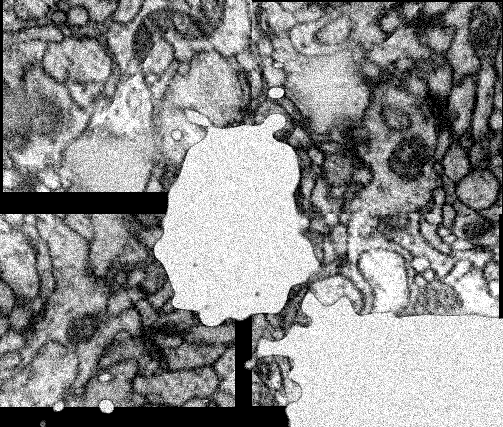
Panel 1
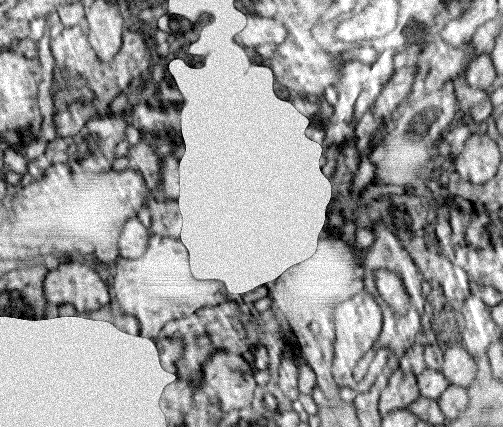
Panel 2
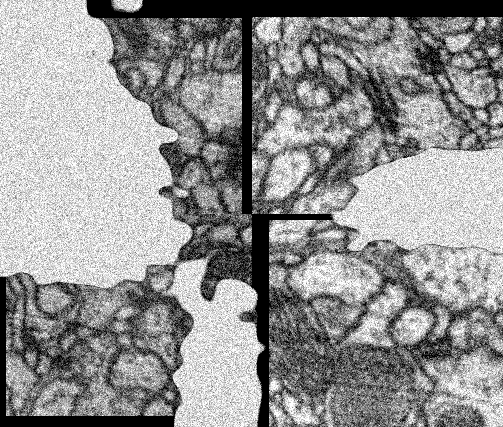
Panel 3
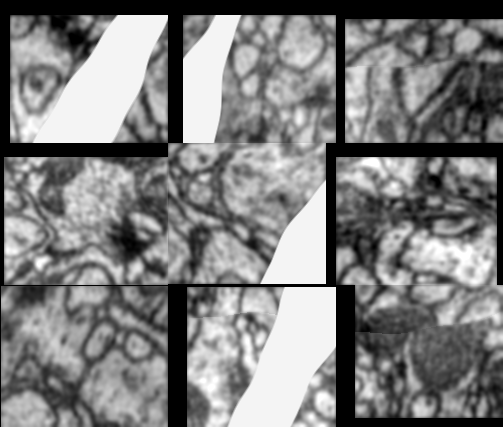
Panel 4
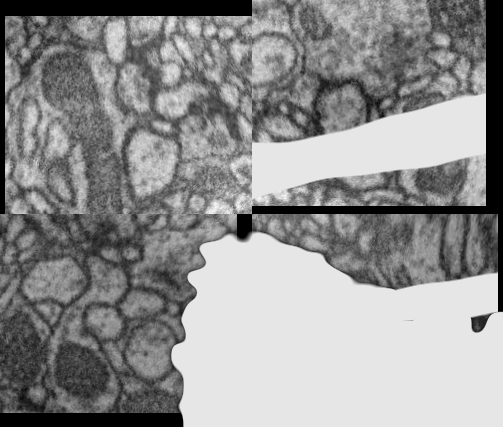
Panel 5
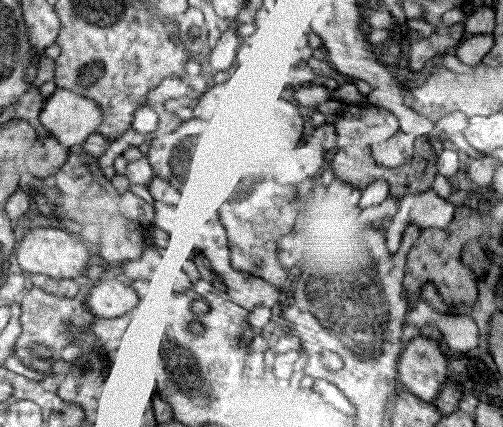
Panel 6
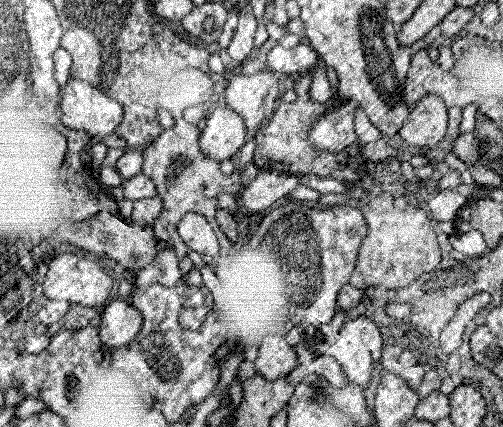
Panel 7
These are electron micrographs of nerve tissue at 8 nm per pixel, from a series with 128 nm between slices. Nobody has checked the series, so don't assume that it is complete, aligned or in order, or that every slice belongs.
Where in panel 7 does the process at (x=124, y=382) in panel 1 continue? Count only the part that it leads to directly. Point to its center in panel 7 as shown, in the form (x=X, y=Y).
(x=81, y=107)

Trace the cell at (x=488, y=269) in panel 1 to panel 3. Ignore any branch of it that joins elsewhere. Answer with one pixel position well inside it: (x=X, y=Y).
(x=215, y=151)

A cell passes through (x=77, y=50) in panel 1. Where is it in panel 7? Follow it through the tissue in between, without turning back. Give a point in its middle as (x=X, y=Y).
(x=75, y=278)

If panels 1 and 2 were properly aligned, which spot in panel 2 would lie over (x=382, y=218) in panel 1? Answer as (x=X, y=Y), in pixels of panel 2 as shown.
(x=391, y=227)

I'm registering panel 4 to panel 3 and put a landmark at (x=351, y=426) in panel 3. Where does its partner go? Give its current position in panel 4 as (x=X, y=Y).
(x=422, y=376)

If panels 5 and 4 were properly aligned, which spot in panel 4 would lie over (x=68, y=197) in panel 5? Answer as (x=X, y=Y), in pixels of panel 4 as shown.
(x=357, y=103)

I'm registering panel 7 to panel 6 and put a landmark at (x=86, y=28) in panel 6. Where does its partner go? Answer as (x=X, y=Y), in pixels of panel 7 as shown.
(x=91, y=26)

